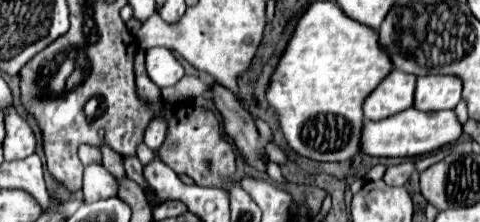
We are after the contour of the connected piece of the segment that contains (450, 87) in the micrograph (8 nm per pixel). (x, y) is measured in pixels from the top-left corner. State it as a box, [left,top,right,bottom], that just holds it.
[413,76,461,112]

